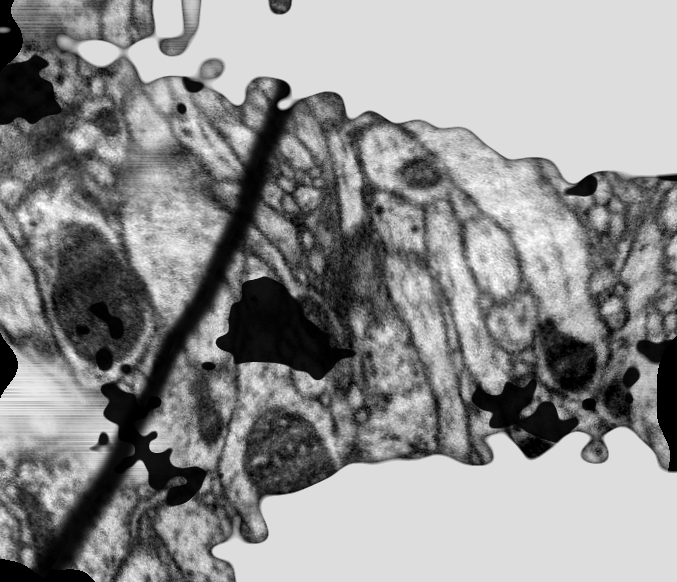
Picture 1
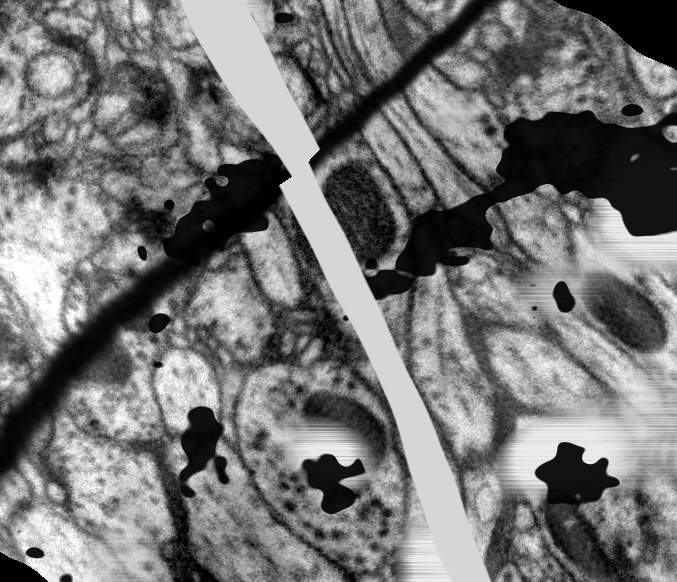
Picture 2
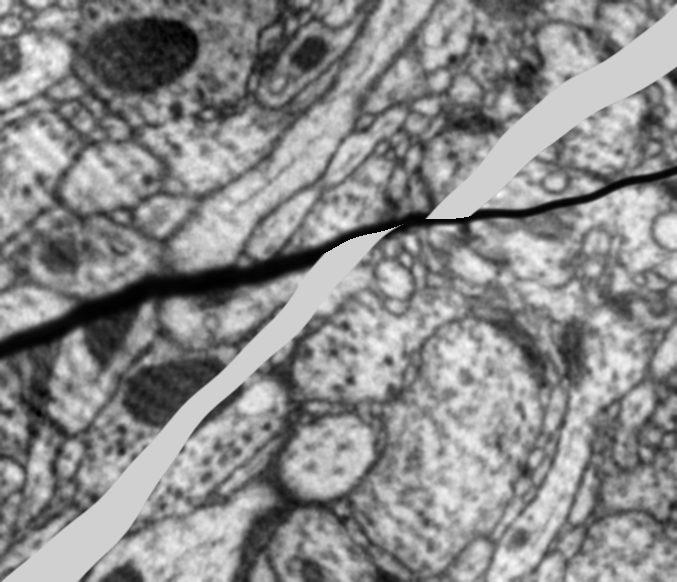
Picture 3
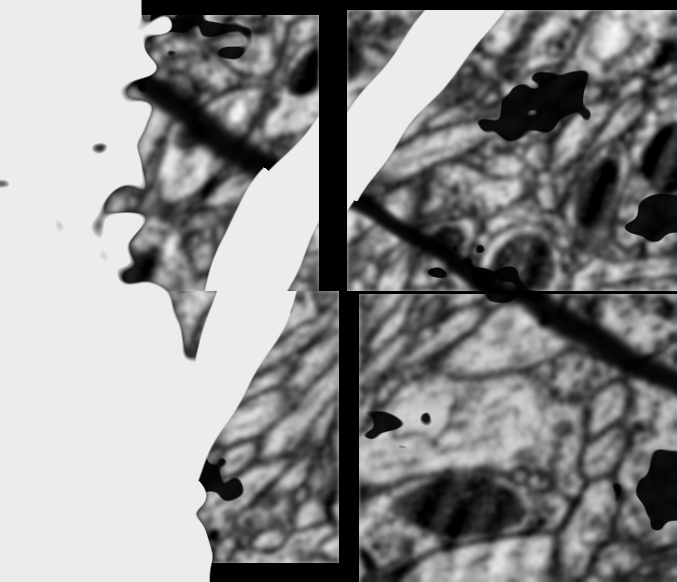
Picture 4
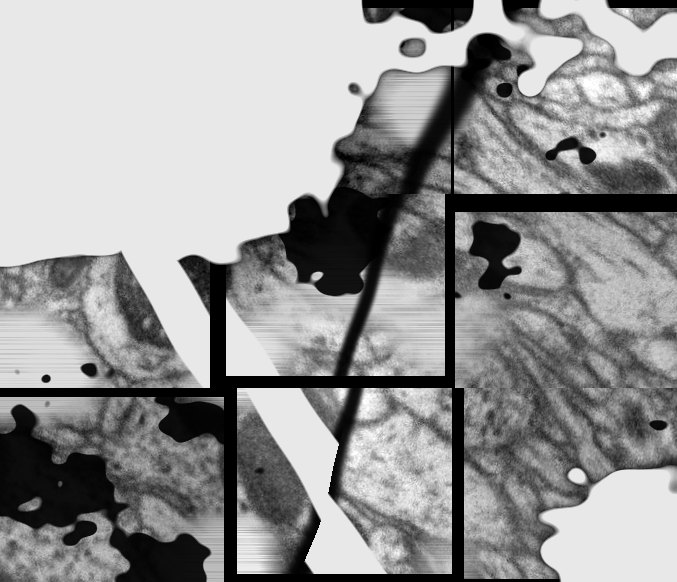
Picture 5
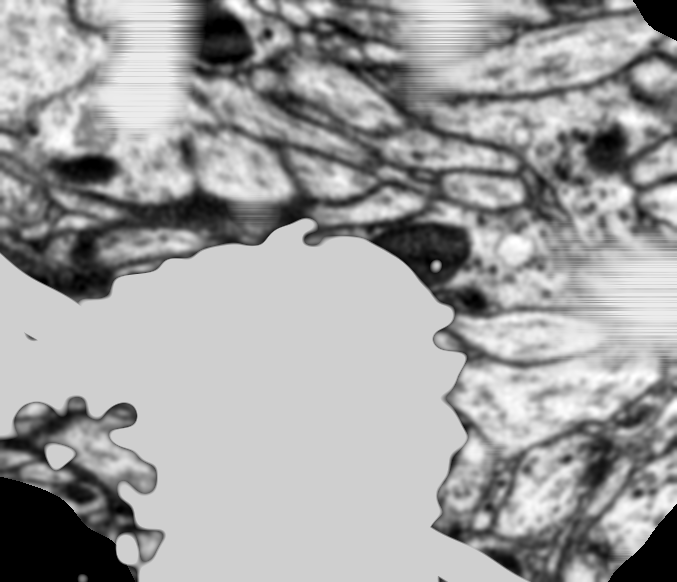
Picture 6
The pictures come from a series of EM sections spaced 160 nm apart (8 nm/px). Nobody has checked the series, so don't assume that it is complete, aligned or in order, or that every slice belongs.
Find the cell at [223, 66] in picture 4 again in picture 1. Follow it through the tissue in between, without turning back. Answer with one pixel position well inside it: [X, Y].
[511, 327]

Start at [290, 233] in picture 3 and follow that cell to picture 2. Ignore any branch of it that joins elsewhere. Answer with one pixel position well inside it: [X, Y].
[377, 132]

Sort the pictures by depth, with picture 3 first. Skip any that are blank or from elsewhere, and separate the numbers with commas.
3, 2, 6, 5, 1, 4

